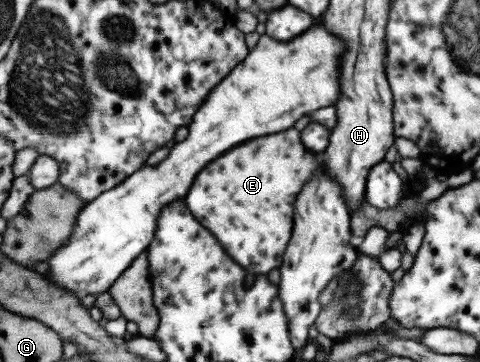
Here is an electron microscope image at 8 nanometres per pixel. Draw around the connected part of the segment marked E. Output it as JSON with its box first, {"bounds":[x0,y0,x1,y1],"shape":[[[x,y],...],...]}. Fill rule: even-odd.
{"bounds":[185,129,320,275],"shape":[[[298,129],[282,131],[242,143],[212,161],[200,171],[185,199],[200,223],[228,247],[228,253],[250,275],[267,274],[283,264],[284,251],[292,239],[294,203],[318,167],[320,159],[304,147],[302,133]]]}

